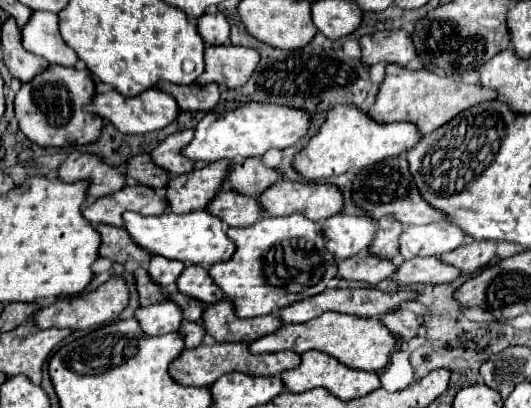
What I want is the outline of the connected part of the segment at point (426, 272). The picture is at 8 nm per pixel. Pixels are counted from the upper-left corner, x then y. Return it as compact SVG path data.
M419 257L419 259L405 259L399 263L395 271L397 285L441 285L455 281L459 277L459 271L455 267L447 267L445 263L439 263L437 257Z

